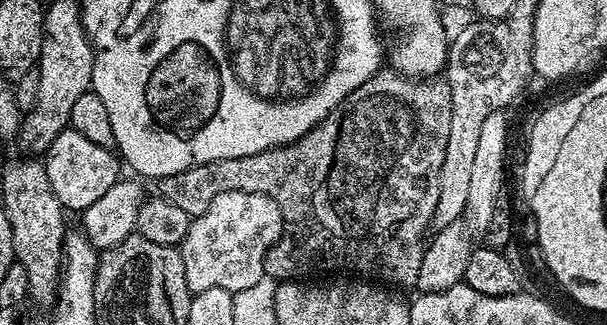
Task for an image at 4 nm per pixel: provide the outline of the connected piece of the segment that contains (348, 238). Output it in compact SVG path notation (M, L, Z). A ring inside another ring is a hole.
M381 69L376 75L371 75L369 81L365 81L357 89L353 89L353 93L349 93L349 97L345 97L345 101L341 101L341 105L337 105L337 109L333 109L328 115L323 118L321 122L312 131L305 133L296 143L288 143L286 147L274 147L268 151L261 153L253 153L245 157L233 157L232 159L222 159L221 161L213 161L205 165L197 165L190 167L188 171L182 171L176 175L170 175L164 179L158 180L157 187L159 187L158 194L164 199L173 201L173 205L177 205L180 209L185 209L185 213L189 213L192 217L205 213L205 209L209 209L209 205L213 201L213 197L217 197L221 193L233 193L234 191L244 191L245 193L261 193L265 197L269 197L273 201L277 201L277 209L281 209L281 217L283 218L283 232L281 237L269 249L269 253L265 257L265 265L263 266L263 274L268 275L271 279L276 281L299 281L304 277L311 277L314 271L339 271L344 267L347 271L360 271L362 278L367 281L378 281L383 285L390 285L395 289L403 289L399 287L415 287L417 281L417 269L421 269L421 257L423 256L423 249L425 246L425 235L423 239L423 230L428 230L431 214L435 211L437 205L437 197L439 196L439 178L441 177L441 165L445 165L445 145L449 145L449 121L453 121L453 101L449 93L449 85L446 78L443 77L428 77L426 79L413 79L405 75L399 74L394 69Z

